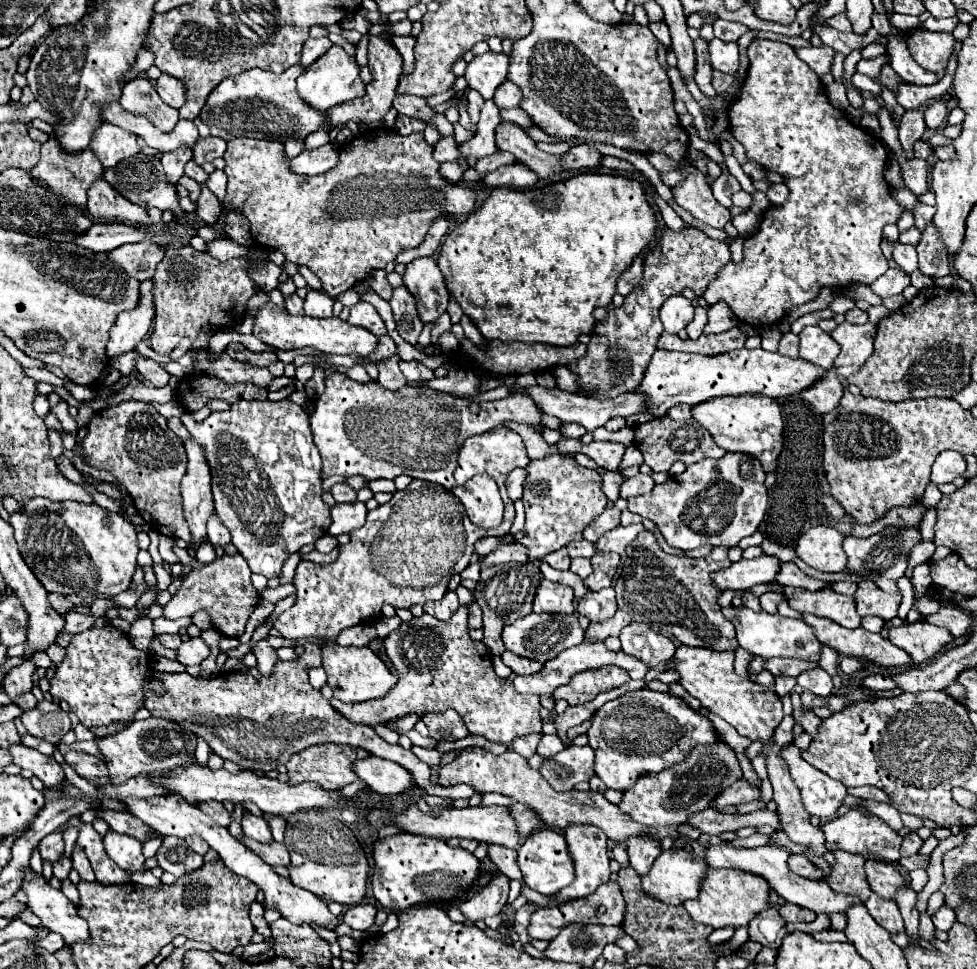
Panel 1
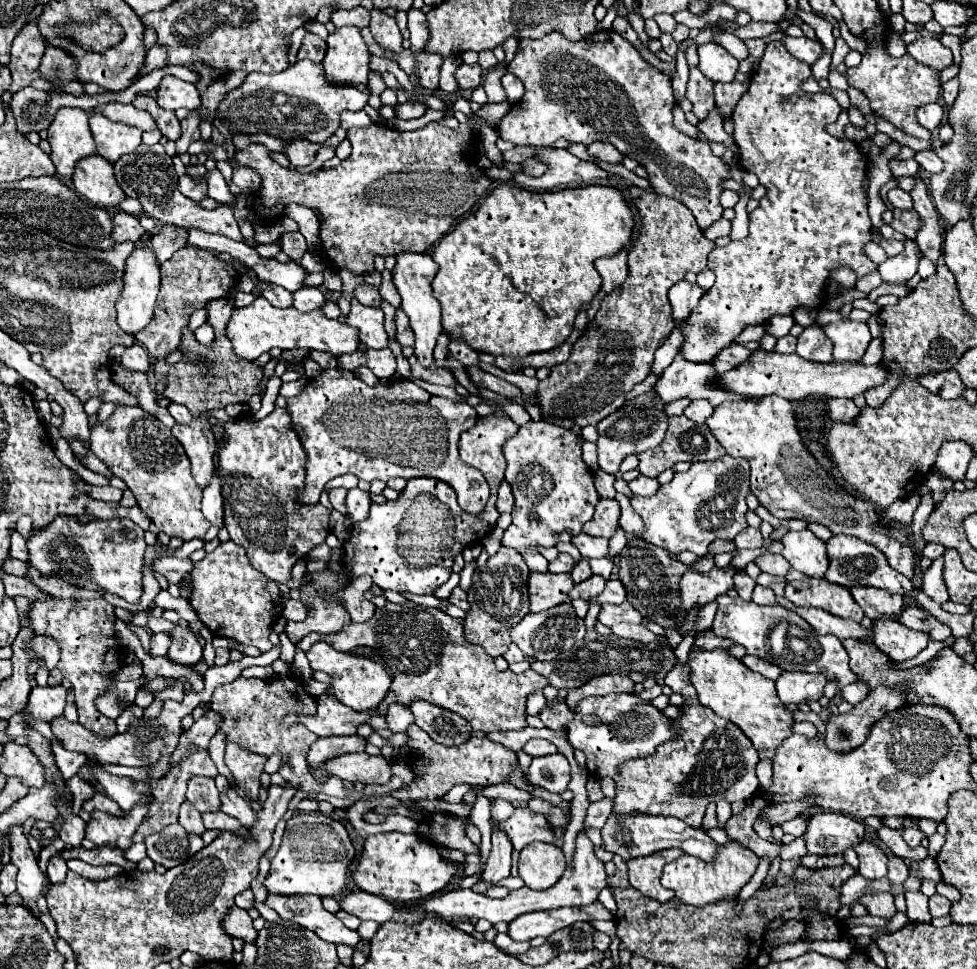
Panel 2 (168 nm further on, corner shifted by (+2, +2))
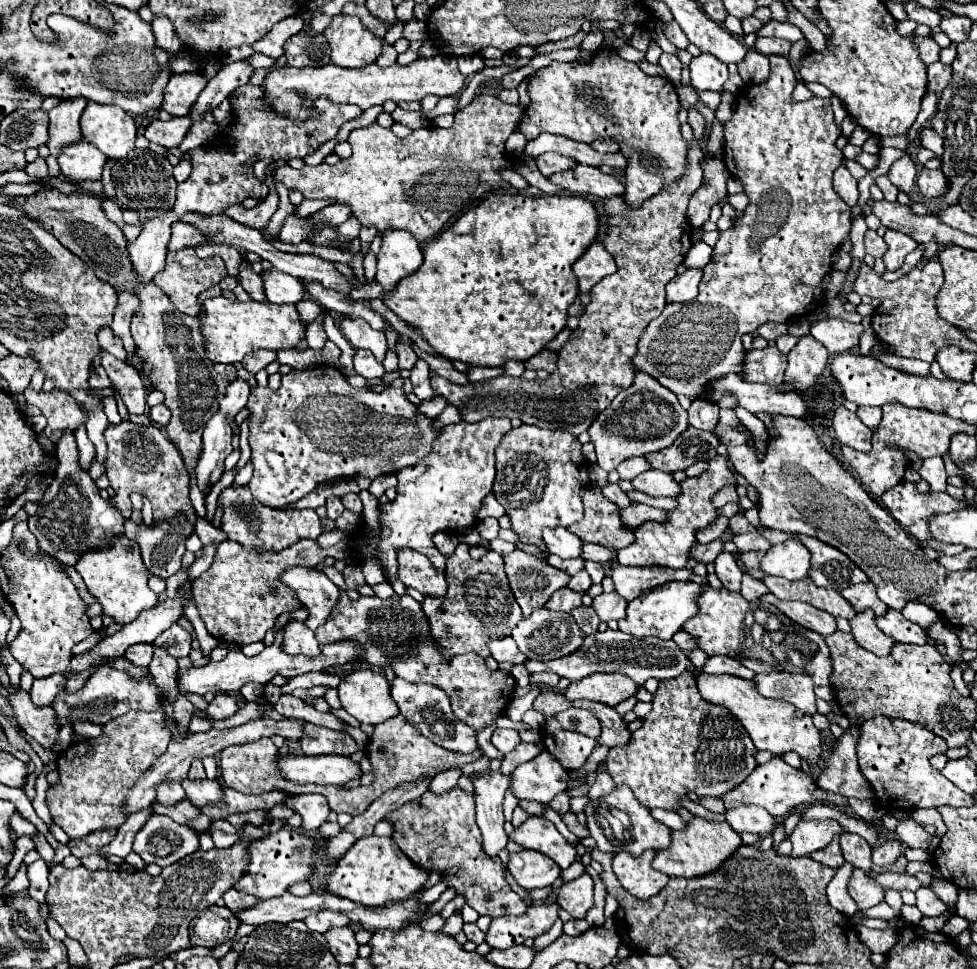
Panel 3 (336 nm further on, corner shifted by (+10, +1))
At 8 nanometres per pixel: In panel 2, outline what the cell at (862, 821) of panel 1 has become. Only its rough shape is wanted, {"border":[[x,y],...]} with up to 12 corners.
{"border":[[839,812],[809,820],[809,854],[841,854],[865,836],[863,822]]}

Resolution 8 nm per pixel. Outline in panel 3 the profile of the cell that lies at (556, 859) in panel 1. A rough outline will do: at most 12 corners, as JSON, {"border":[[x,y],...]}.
{"border":[[539,851],[509,853],[507,867],[527,891],[549,887],[561,869]]}

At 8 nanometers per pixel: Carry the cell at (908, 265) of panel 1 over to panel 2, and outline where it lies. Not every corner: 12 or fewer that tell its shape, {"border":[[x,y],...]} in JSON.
{"border":[[879,240],[889,258],[903,252],[899,240]]}

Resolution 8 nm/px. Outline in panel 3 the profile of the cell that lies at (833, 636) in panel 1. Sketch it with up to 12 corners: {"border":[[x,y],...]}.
{"border":[[773,593],[775,605],[791,621],[823,637],[837,631],[833,615],[803,601],[781,601]]}

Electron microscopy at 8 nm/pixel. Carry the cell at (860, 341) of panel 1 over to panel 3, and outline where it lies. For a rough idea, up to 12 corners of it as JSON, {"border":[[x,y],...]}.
{"border":[[823,319],[811,335],[831,355],[855,349],[865,327]]}

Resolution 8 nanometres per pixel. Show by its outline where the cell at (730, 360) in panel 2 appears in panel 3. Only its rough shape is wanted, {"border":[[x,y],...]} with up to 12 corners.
{"border":[[777,347],[745,351],[741,379],[779,385],[787,359]]}

